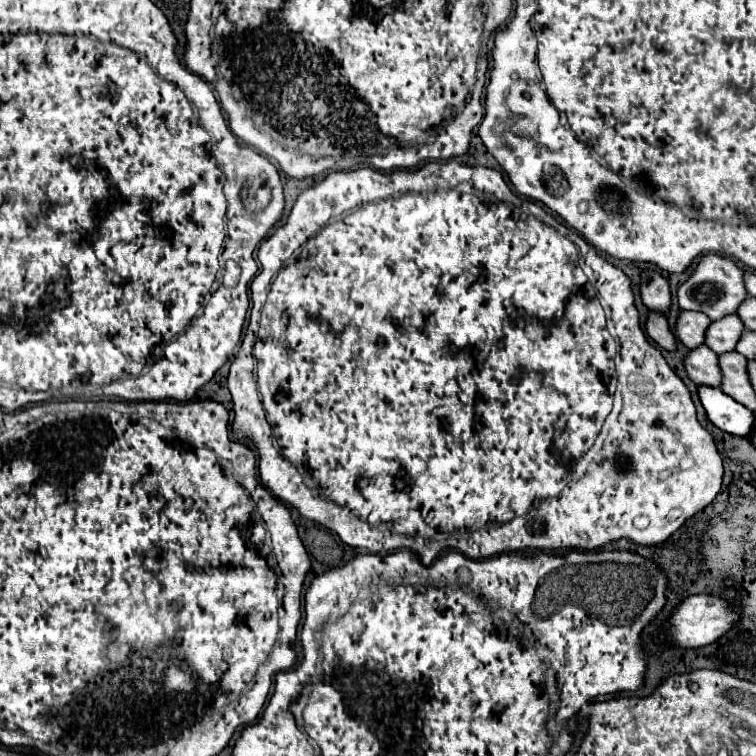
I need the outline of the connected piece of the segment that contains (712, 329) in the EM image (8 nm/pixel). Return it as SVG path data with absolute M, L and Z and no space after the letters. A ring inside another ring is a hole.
M737 314L725 316L725 320L713 320L707 328L705 344L717 354L735 350L735 344L737 344L743 330L745 330L745 326Z

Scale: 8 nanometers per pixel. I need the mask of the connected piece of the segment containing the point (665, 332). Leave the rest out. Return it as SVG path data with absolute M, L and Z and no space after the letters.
M651 312L647 314L647 322L645 322L645 330L647 334L665 350L675 350L675 336L669 330L667 318L661 312Z

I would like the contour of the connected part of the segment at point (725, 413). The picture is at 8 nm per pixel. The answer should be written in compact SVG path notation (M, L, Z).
M705 384L699 386L699 400L707 412L707 418L717 428L733 436L749 436L753 428L753 412L749 408L735 402L719 388L711 388Z

